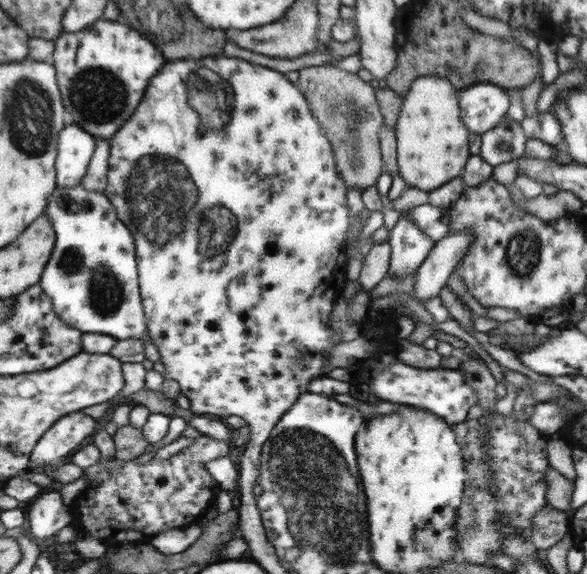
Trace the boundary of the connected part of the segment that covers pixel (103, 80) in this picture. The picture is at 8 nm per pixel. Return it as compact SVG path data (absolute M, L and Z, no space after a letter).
M105 19L76 32L63 31L56 39L53 58L54 66L58 70L59 88L63 91L63 101L67 103L67 111L73 117L77 117L77 123L87 127L91 135L107 139L114 138L114 135L126 126L127 121L130 122L149 88L151 77L155 77L165 65L165 57L157 49L157 44L151 43L142 32L127 23Z

